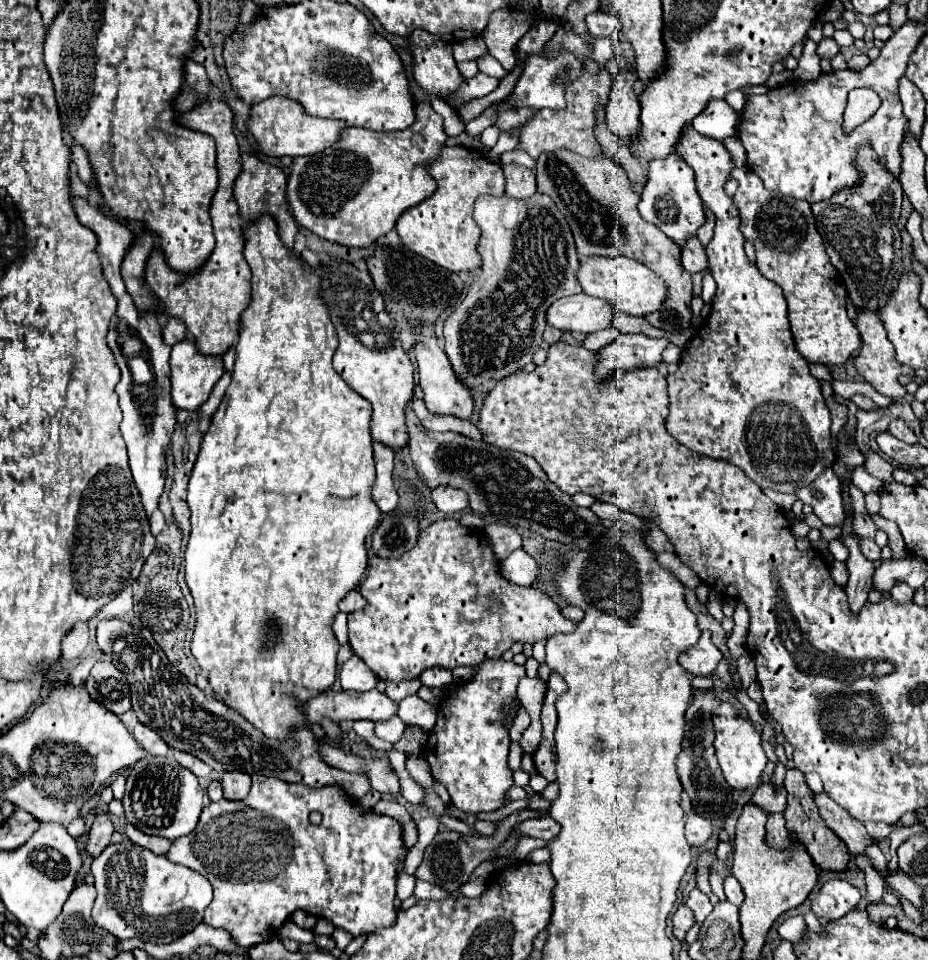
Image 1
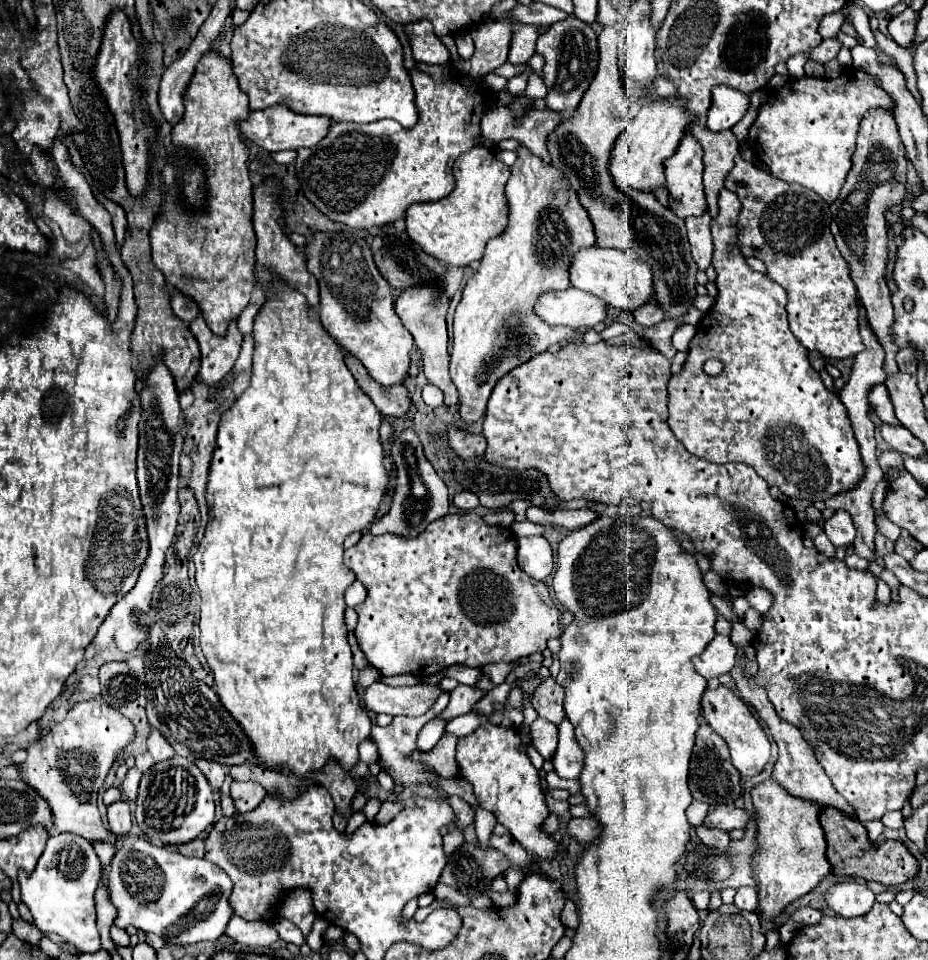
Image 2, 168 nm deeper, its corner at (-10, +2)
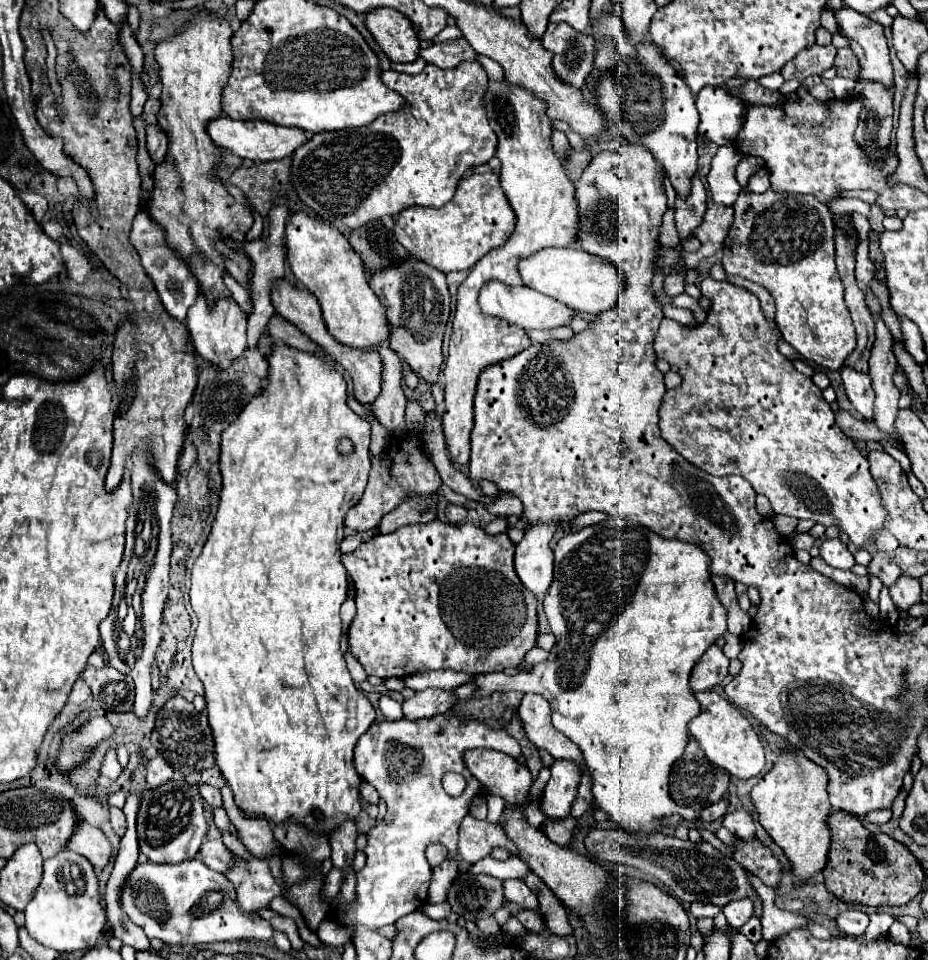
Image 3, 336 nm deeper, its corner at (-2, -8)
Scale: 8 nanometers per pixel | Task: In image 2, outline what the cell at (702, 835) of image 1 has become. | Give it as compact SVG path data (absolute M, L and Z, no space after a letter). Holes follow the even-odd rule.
M718 806L712 812L708 812L704 826L708 828L720 828L724 832L736 830L736 828L744 828L744 824L748 822L748 812L740 810L740 808L730 808L730 806Z

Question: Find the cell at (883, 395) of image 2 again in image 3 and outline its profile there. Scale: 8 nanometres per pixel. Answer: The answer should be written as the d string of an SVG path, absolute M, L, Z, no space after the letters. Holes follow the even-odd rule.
M842 366L842 382L846 396L850 398L852 406L866 418L872 418L872 406L874 406L874 390L868 374L862 374L850 366Z

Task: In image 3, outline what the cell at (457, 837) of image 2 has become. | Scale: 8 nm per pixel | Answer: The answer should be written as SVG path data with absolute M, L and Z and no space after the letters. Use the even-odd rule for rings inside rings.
M448 858L438 868L434 868L430 890L428 890L428 902L430 904L440 904L446 900L446 894L452 886L456 874L458 874L458 868L456 868L454 858Z

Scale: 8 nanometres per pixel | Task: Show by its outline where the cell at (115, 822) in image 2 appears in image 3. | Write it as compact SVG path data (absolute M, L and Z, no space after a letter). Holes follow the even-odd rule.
M110 808L110 824L112 824L112 828L114 828L114 832L118 834L118 836L124 836L124 832L126 832L126 816L124 816L124 812L120 810L120 808Z

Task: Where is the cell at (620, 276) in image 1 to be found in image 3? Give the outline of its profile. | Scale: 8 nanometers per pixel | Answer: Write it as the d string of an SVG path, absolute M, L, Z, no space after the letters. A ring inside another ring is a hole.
M574 246L538 250L518 262L518 272L528 288L548 294L550 298L586 314L598 314L602 310L608 310L610 306L614 306L618 294L624 290L622 276L618 274L616 266L610 266L610 262L598 256L576 250Z

